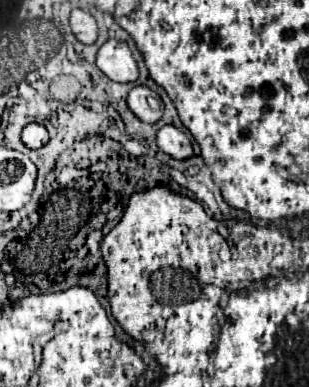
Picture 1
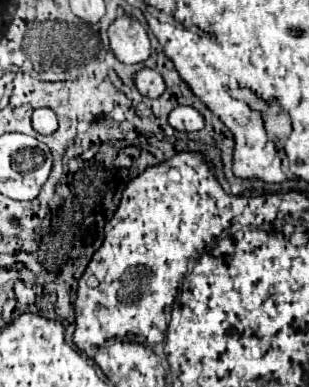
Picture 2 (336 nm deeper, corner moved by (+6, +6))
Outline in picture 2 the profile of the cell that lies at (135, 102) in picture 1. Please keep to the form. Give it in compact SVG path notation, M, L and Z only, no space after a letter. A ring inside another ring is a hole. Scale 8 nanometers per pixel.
M151 68L139 70L135 86L143 96L149 96L149 98L159 98L165 92L165 82L163 82L161 74Z

